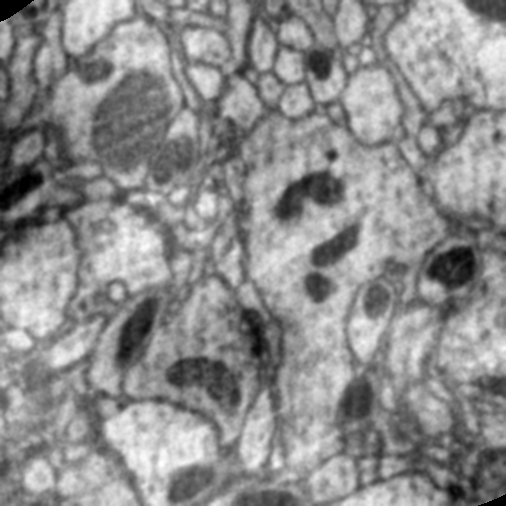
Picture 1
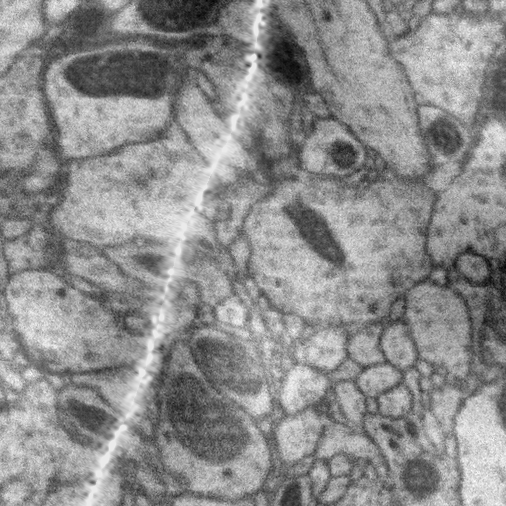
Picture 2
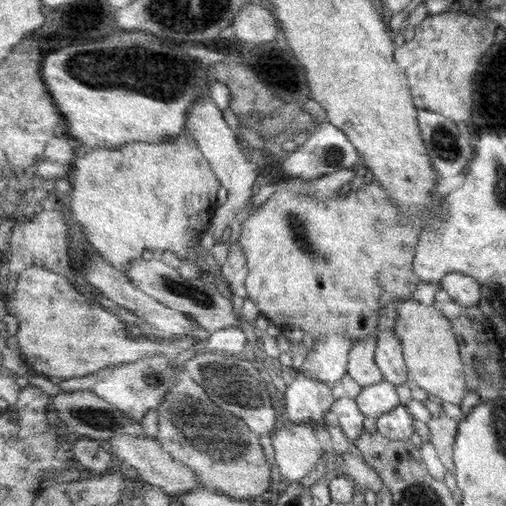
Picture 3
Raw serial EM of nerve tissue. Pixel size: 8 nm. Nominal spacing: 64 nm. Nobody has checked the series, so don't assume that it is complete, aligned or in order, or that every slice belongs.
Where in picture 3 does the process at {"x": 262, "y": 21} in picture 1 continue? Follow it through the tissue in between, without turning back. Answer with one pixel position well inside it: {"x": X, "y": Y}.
{"x": 352, "y": 420}

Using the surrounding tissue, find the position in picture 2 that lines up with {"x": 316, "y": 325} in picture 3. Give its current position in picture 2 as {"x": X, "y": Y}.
{"x": 321, "y": 310}

